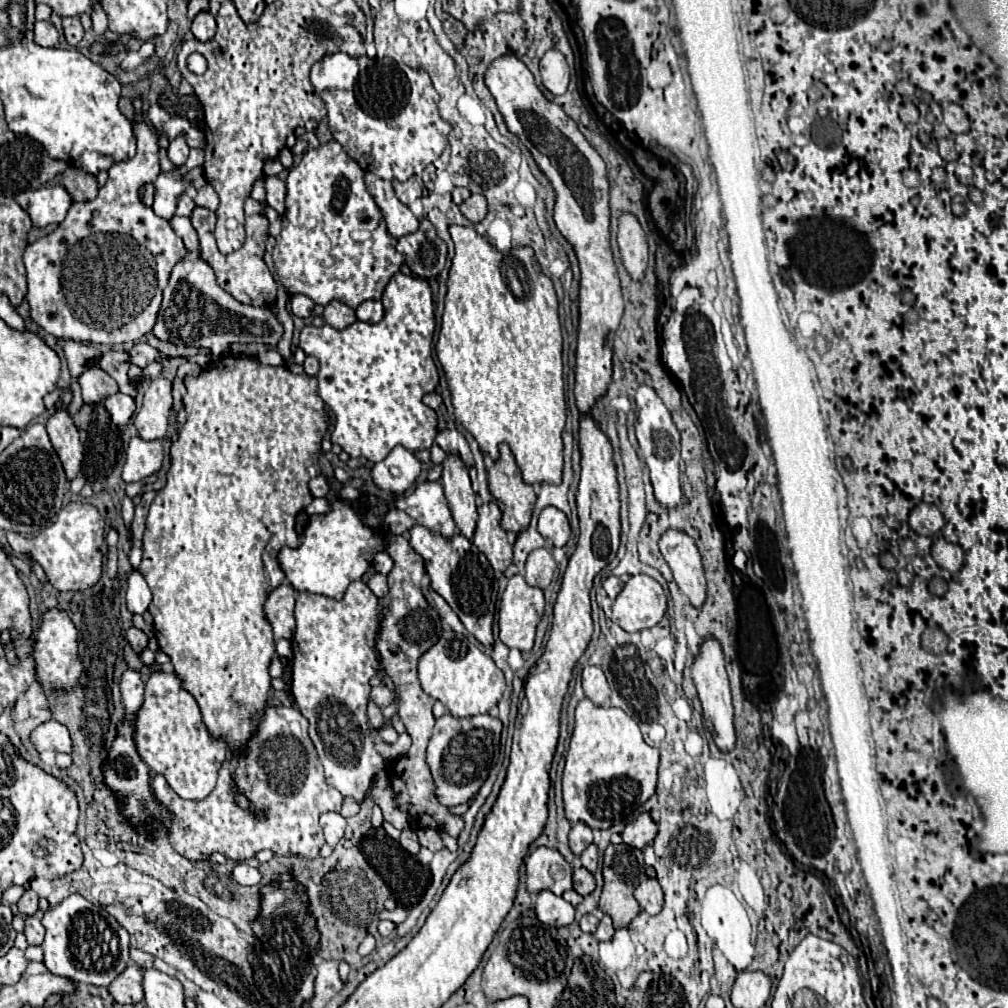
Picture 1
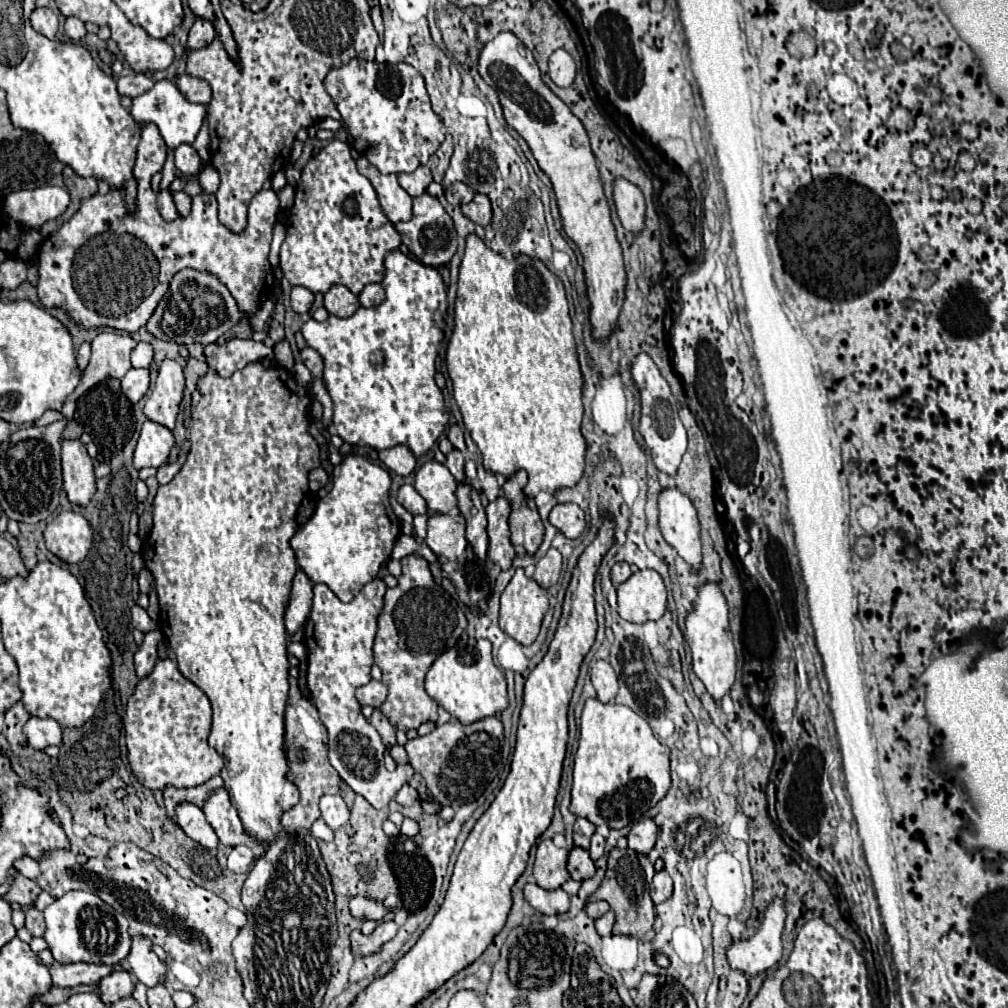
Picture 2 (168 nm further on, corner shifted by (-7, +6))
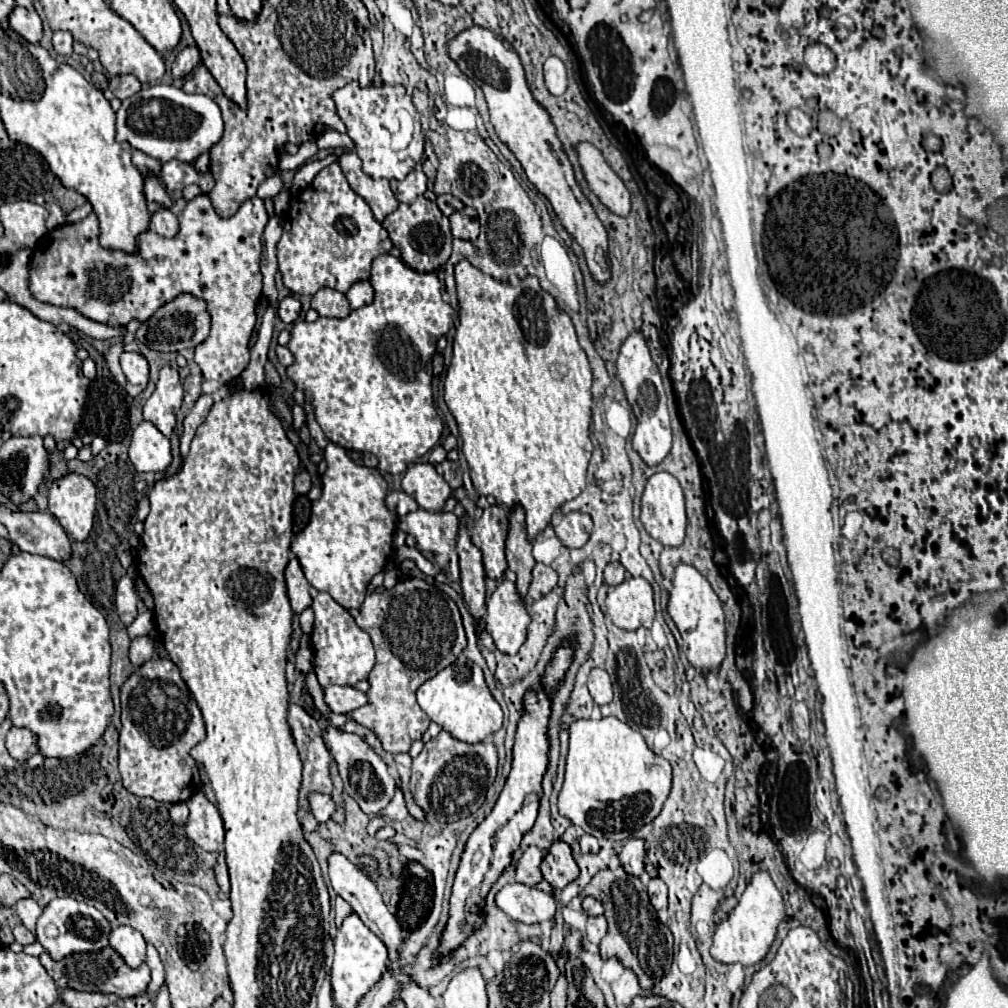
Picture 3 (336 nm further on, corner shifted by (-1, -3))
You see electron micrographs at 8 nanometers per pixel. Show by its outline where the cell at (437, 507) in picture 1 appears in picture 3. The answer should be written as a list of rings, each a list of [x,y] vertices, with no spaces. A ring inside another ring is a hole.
[[[416,463],[408,467],[402,479],[402,489],[426,511],[440,511],[452,493],[450,485],[430,463]]]

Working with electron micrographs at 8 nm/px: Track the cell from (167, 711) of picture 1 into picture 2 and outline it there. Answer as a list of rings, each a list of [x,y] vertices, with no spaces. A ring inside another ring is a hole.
[[[158,660],[154,670],[136,684],[136,690],[126,706],[126,748],[128,762],[136,780],[150,790],[164,790],[166,786],[194,788],[220,774],[224,760],[214,748],[208,746],[210,724],[212,708],[208,696],[196,684],[182,676],[176,660]]]

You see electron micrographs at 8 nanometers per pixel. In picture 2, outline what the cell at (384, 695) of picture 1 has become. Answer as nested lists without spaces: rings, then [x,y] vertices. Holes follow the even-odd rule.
[[[370,680],[366,686],[356,688],[356,700],[372,708],[378,708],[384,702],[384,696],[388,696],[388,688],[384,688],[384,684],[376,680]]]

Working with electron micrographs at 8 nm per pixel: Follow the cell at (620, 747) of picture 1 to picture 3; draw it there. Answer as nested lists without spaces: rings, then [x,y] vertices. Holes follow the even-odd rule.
[[[576,719],[570,725],[566,777],[558,795],[558,809],[560,815],[584,833],[610,841],[630,839],[636,829],[650,823],[662,811],[670,783],[670,763],[656,755],[644,737],[620,719]]]

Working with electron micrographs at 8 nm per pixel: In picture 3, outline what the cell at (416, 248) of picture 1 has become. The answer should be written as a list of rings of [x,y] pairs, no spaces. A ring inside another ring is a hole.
[[[422,195],[412,205],[400,203],[400,207],[392,215],[388,215],[384,219],[382,227],[388,231],[394,247],[400,249],[402,261],[408,263],[412,269],[416,269],[420,273],[438,271],[450,259],[450,253],[452,253],[452,233],[450,233],[448,217],[442,215],[442,211],[436,207],[436,203],[428,201]]]

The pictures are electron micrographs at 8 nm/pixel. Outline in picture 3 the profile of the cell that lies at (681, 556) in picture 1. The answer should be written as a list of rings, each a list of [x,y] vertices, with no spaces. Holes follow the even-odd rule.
[[[656,473],[648,479],[644,495],[642,495],[642,515],[646,531],[660,541],[664,547],[680,547],[686,539],[686,511],[684,511],[684,493],[676,477],[670,473]]]

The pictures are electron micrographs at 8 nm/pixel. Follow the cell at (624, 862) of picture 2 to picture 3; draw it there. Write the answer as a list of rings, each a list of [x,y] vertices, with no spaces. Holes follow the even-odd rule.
[[[622,867],[602,869],[592,877],[592,881],[582,891],[580,897],[584,899],[588,895],[604,905],[604,917],[608,919],[608,933],[600,941],[602,959],[618,957],[626,967],[634,969],[634,973],[640,979],[640,985],[644,989],[650,989],[670,971],[672,935],[668,927],[664,927],[662,923],[658,929],[658,917],[656,917],[654,907],[646,899],[644,887],[638,887],[638,879],[630,877]]]

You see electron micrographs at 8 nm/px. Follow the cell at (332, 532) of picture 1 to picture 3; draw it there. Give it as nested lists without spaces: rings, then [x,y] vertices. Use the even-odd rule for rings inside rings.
[[[328,443],[328,447],[324,449],[324,457],[326,457],[328,469],[322,475],[322,497],[312,503],[310,523],[294,537],[292,553],[302,565],[302,571],[312,587],[316,587],[318,591],[330,593],[332,599],[348,611],[360,609],[366,597],[366,587],[370,579],[376,573],[380,573],[386,561],[392,557],[392,539],[394,539],[398,515],[386,509],[384,499],[388,495],[388,483],[376,469],[356,465],[346,455],[346,451],[334,443]]]

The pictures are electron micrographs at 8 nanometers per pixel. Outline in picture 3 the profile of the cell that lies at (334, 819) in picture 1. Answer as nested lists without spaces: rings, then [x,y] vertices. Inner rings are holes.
[[[320,793],[310,795],[310,807],[312,807],[312,813],[314,813],[318,823],[330,821],[334,811],[336,811],[336,805],[334,805],[332,797],[330,795],[320,795]]]

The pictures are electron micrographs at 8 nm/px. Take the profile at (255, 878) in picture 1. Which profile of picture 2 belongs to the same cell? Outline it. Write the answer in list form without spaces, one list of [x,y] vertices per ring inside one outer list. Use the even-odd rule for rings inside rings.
[[[236,846],[236,848],[242,848],[242,852],[236,850],[236,852],[230,852],[228,854],[228,858],[230,858],[228,868],[232,872],[246,872],[250,868],[250,856],[254,860],[254,852],[250,848],[246,848],[246,846]]]

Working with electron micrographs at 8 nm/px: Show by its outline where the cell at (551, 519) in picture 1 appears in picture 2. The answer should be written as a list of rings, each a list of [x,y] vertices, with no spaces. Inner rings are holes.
[[[556,504],[554,510],[550,512],[550,522],[566,538],[578,538],[586,528],[584,510],[578,504]]]

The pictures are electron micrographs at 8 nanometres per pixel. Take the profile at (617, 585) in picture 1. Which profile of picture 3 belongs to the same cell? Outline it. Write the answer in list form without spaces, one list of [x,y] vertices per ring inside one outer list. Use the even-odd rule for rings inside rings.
[[[612,561],[612,563],[606,565],[606,569],[604,569],[604,581],[608,585],[612,585],[612,587],[620,585],[624,581],[624,577],[626,577],[626,569],[618,561]]]

